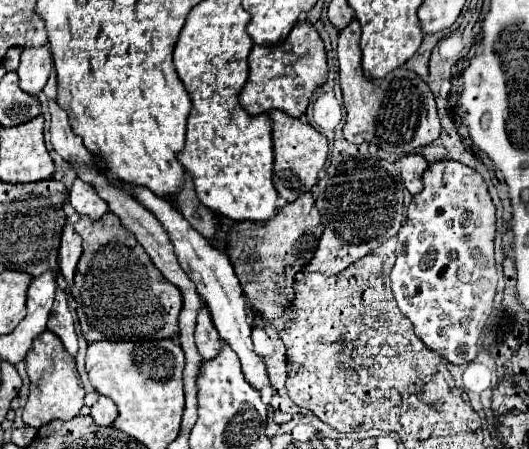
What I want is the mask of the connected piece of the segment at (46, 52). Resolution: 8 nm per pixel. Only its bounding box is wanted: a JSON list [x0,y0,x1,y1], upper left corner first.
[18,46,52,94]

